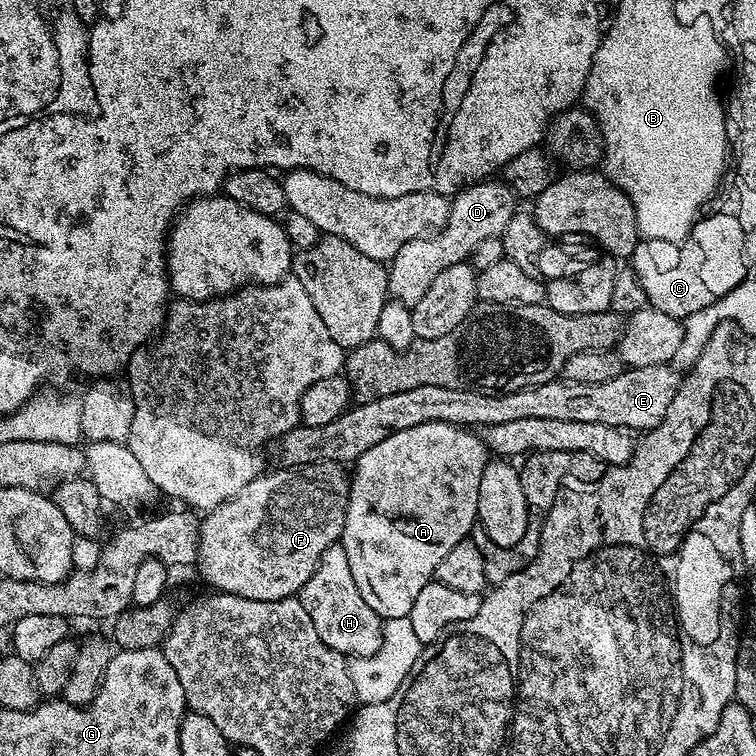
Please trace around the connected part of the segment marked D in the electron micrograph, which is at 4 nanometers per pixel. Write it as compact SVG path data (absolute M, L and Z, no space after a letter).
M489 178L483 182L470 184L461 192L451 197L448 205L448 217L442 228L431 234L425 234L406 242L402 250L390 261L388 268L389 297L401 300L409 306L417 304L430 290L430 282L455 264L465 263L471 257L478 242L486 242L486 238L500 236L506 230L506 222L518 211L518 197L507 183Z

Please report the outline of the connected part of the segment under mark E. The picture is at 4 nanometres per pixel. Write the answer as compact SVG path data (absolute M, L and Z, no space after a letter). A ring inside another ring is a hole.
M671 364L658 366L642 366L641 368L628 368L616 378L608 382L569 382L565 378L557 378L539 384L533 388L523 388L517 392L493 394L491 392L471 392L470 390L446 390L446 386L416 386L414 390L402 390L398 394L386 394L386 398L371 400L369 404L357 403L349 407L348 411L341 414L334 422L327 426L298 426L294 430L281 436L278 441L280 456L288 466L303 466L305 464L338 464L351 465L370 446L378 446L386 438L398 434L402 430L410 430L414 426L422 426L430 422L442 422L457 426L476 426L472 424L497 424L498 422L514 422L514 418L554 418L560 422L594 422L605 424L607 428L622 428L625 430L651 430L656 428L666 418L666 410L674 402L674 394L678 394L682 376Z

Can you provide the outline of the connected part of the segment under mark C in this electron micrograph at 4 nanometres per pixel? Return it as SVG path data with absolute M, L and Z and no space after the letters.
M721 215L708 216L701 223L695 223L690 236L679 243L677 248L680 249L676 252L676 261L673 264L656 256L656 248L658 248L657 241L641 238L634 246L634 254L630 257L630 267L634 270L634 274L638 274L638 282L642 282L642 290L646 290L649 305L662 310L662 314L670 314L675 320L687 321L695 312L702 311L706 306L730 294L730 290L743 284L746 279L747 261L742 254L740 228L737 227L737 222L727 220Z

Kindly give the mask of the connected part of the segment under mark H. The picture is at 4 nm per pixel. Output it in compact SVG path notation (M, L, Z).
M334 543L328 547L326 554L318 562L314 574L302 586L298 599L310 614L310 622L314 622L314 630L318 630L318 638L330 646L330 650L340 653L345 658L353 656L372 656L380 648L380 639L384 637L381 617L366 606L366 598L358 594L358 585L354 582L354 574L350 574L350 562L346 559L346 550L341 544Z

